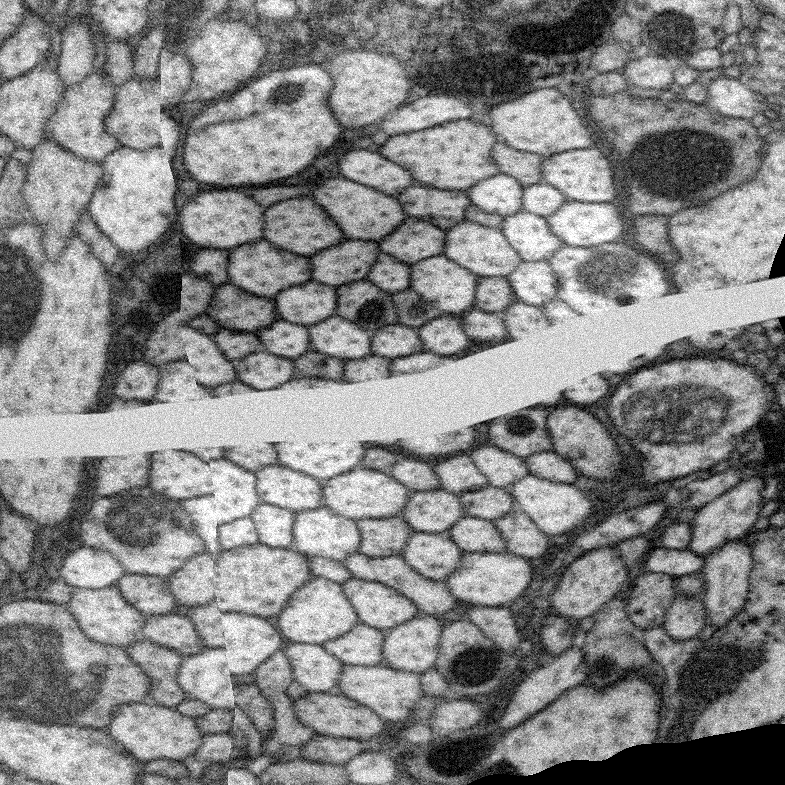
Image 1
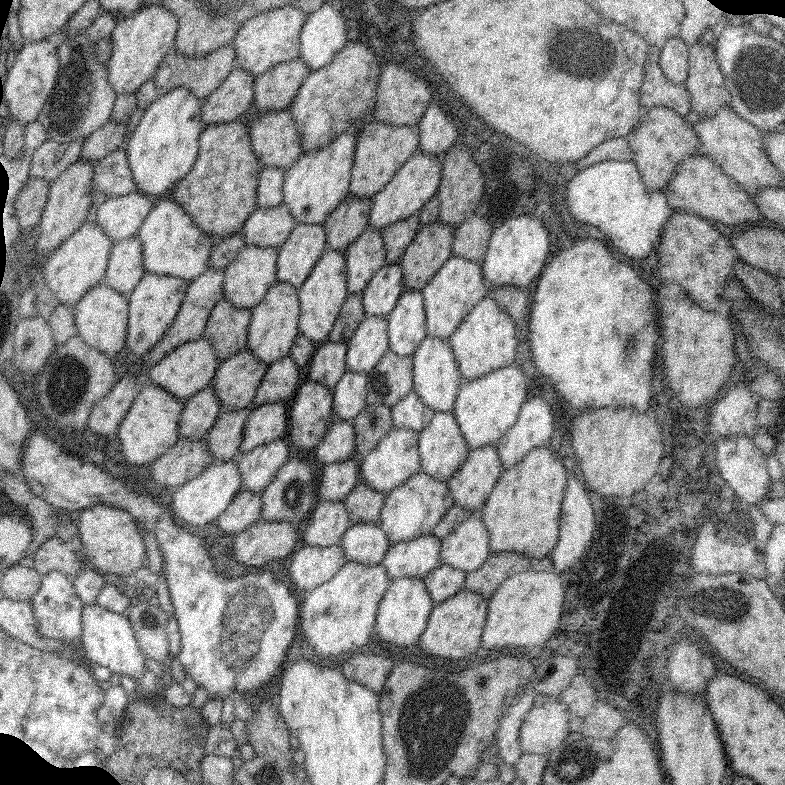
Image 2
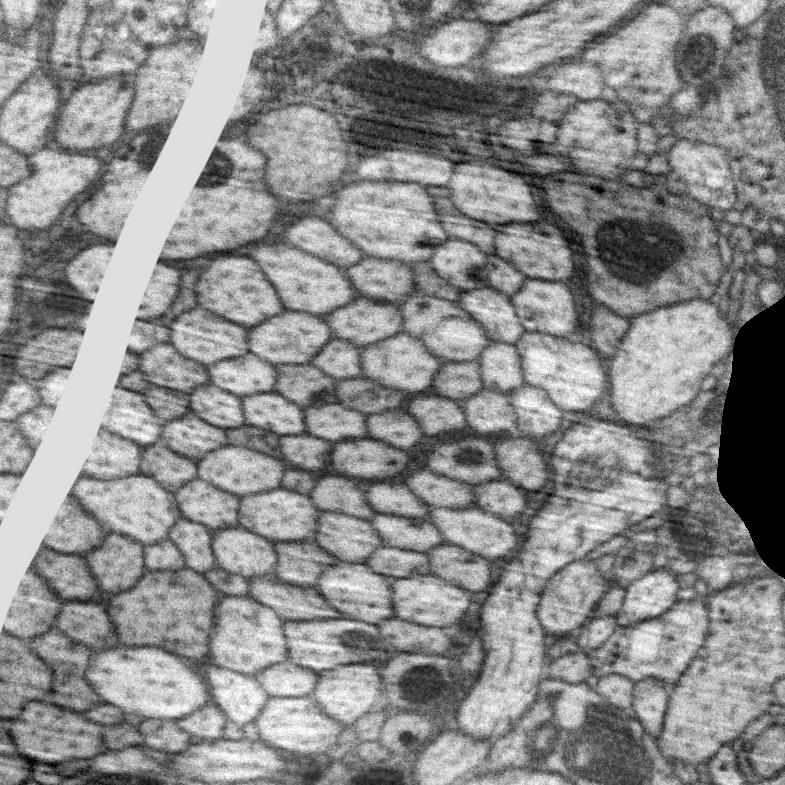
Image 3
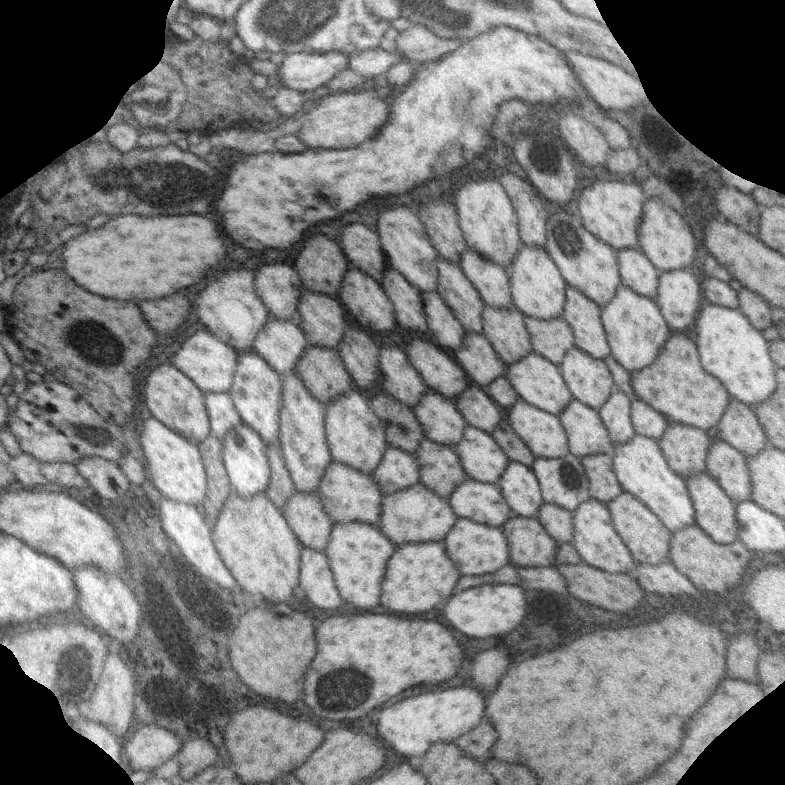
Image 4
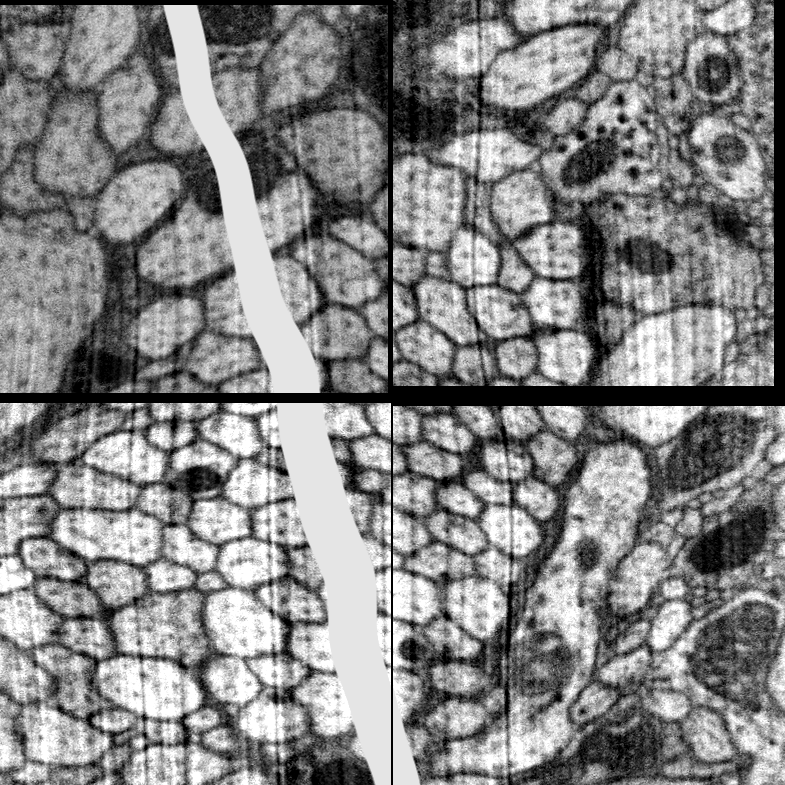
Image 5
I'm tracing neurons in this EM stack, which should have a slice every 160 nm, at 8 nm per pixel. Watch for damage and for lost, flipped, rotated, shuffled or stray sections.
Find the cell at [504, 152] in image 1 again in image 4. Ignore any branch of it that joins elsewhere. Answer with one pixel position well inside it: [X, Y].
[219, 484]

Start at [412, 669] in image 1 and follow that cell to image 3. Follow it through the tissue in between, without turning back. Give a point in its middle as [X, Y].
[346, 694]

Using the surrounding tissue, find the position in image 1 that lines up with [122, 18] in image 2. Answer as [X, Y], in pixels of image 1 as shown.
[115, 756]

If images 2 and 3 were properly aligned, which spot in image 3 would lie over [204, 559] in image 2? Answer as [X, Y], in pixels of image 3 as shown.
[564, 524]

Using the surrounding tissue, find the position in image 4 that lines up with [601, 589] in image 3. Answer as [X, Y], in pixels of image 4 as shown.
[323, 105]

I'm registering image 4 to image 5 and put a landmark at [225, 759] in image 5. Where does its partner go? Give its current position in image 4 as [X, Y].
[741, 256]

